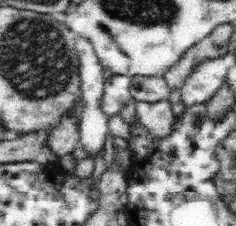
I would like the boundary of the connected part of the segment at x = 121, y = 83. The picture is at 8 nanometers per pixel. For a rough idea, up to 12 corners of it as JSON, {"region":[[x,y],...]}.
{"region":[[131,78],[105,80],[100,109],[108,118],[123,112]]}

